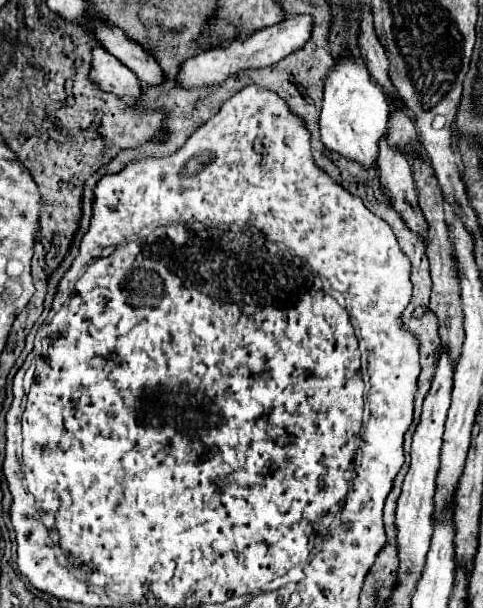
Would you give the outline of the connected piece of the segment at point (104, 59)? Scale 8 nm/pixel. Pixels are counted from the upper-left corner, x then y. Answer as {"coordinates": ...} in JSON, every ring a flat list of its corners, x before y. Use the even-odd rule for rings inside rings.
{"coordinates":[[101,46,93,48,91,78,105,92,111,92,119,98,139,98,141,96,139,78]]}

